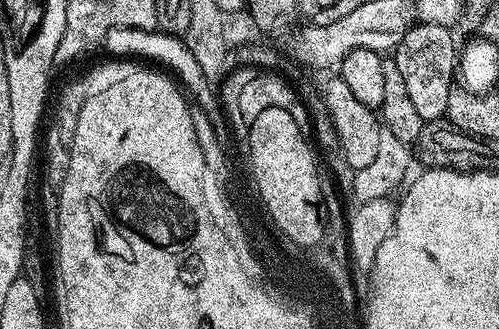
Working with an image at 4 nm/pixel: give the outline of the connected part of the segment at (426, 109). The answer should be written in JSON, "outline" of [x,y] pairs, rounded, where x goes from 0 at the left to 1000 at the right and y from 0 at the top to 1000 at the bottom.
{"outline":[[[836,67],[790,146],[806,246],[814,246],[814,274],[822,283],[822,319],[830,319],[830,343],[852,368],[888,365],[898,343],[902,283],[910,274],[906,237],[910,246],[918,228],[918,134],[906,103],[908,85]]]}

